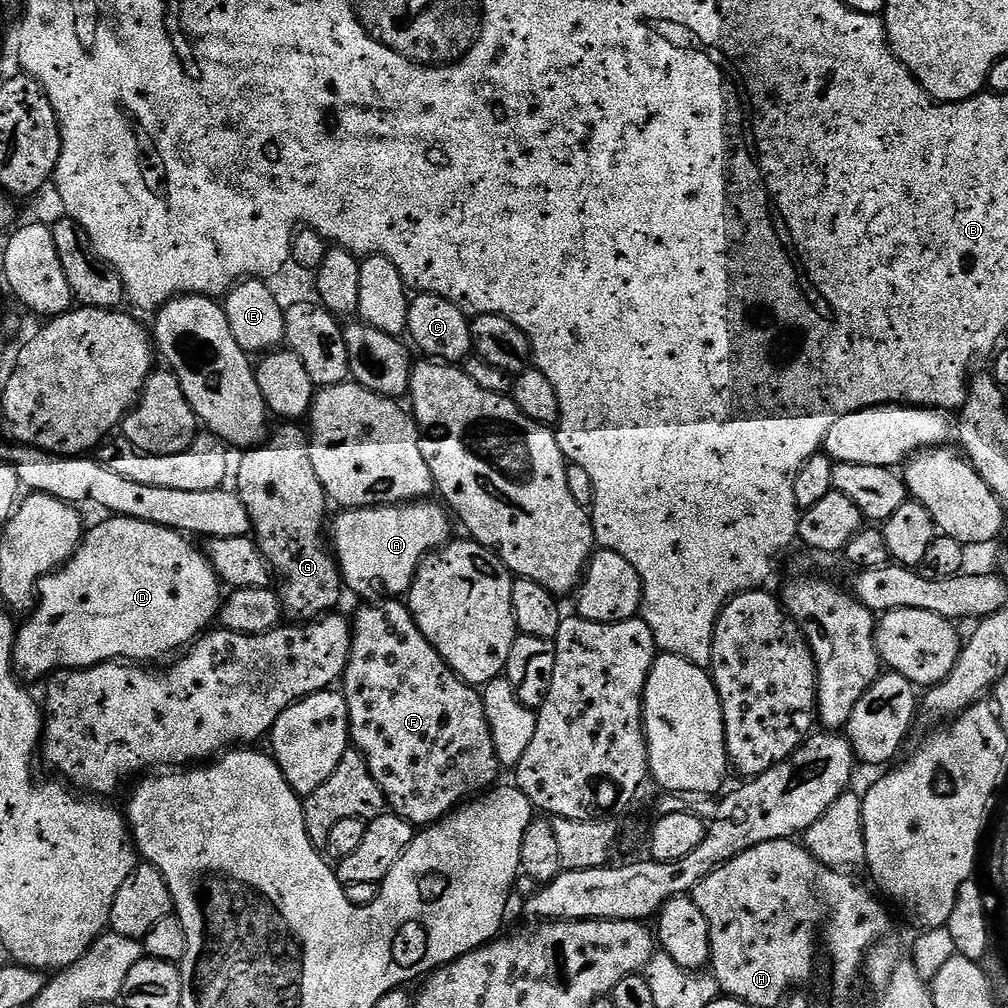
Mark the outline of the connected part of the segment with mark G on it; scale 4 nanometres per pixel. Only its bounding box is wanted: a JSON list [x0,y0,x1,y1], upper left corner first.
[234,422,342,622]

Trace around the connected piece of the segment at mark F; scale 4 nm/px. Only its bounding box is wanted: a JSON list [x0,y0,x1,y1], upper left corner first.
[342,598,502,826]

